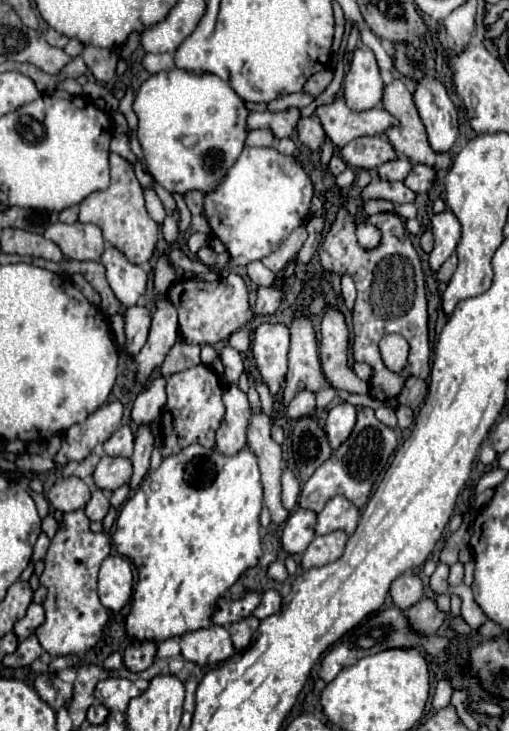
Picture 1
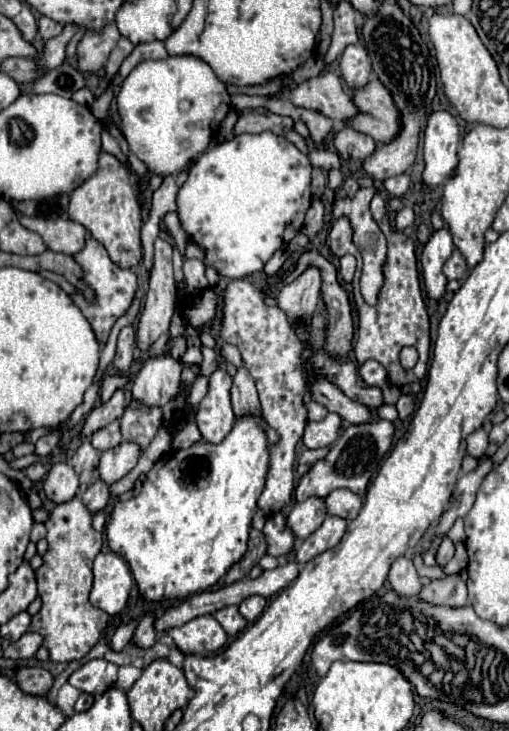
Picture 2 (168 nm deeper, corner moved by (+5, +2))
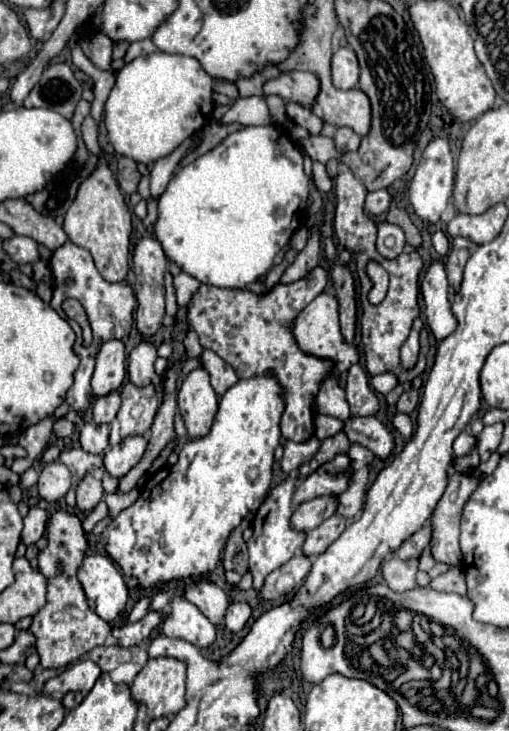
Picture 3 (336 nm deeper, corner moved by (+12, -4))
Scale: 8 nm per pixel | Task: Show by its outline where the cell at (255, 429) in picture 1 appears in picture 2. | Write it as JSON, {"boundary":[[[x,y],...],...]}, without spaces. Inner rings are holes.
{"boundary":[[[239,368],[237,374],[233,376],[231,404],[237,418],[243,418],[247,414],[261,414],[261,404],[259,404],[255,382],[245,368]]]}

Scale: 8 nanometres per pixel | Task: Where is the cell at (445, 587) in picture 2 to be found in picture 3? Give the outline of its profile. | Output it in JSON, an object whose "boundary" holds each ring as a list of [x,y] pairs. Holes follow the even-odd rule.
{"boundary":[[[450,568],[448,572],[440,574],[430,582],[430,588],[438,592],[456,592],[456,594],[466,594],[466,584],[464,584],[464,570],[462,568]]]}

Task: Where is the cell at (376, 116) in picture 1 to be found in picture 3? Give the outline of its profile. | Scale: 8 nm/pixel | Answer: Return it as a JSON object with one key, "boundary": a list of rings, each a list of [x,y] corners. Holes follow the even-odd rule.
{"boundary":[[[282,72],[280,76],[268,80],[264,84],[264,94],[276,94],[286,102],[298,102],[302,106],[310,106],[318,96],[318,78],[312,72]]]}

